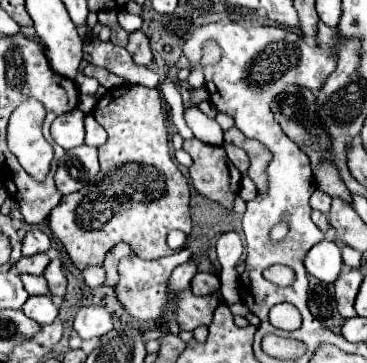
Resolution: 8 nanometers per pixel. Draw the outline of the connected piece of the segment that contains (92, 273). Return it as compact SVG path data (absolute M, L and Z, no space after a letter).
M87 267L81 275L89 287L103 287L105 285L105 269L103 267Z

